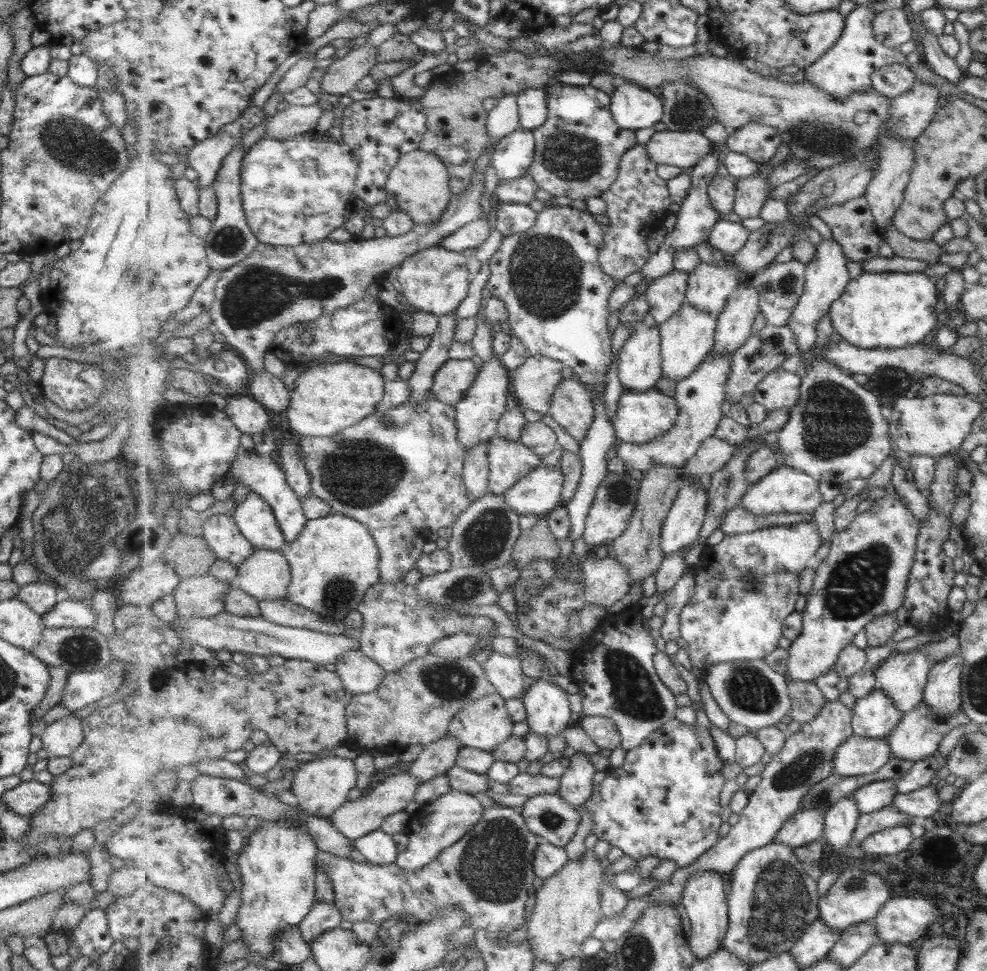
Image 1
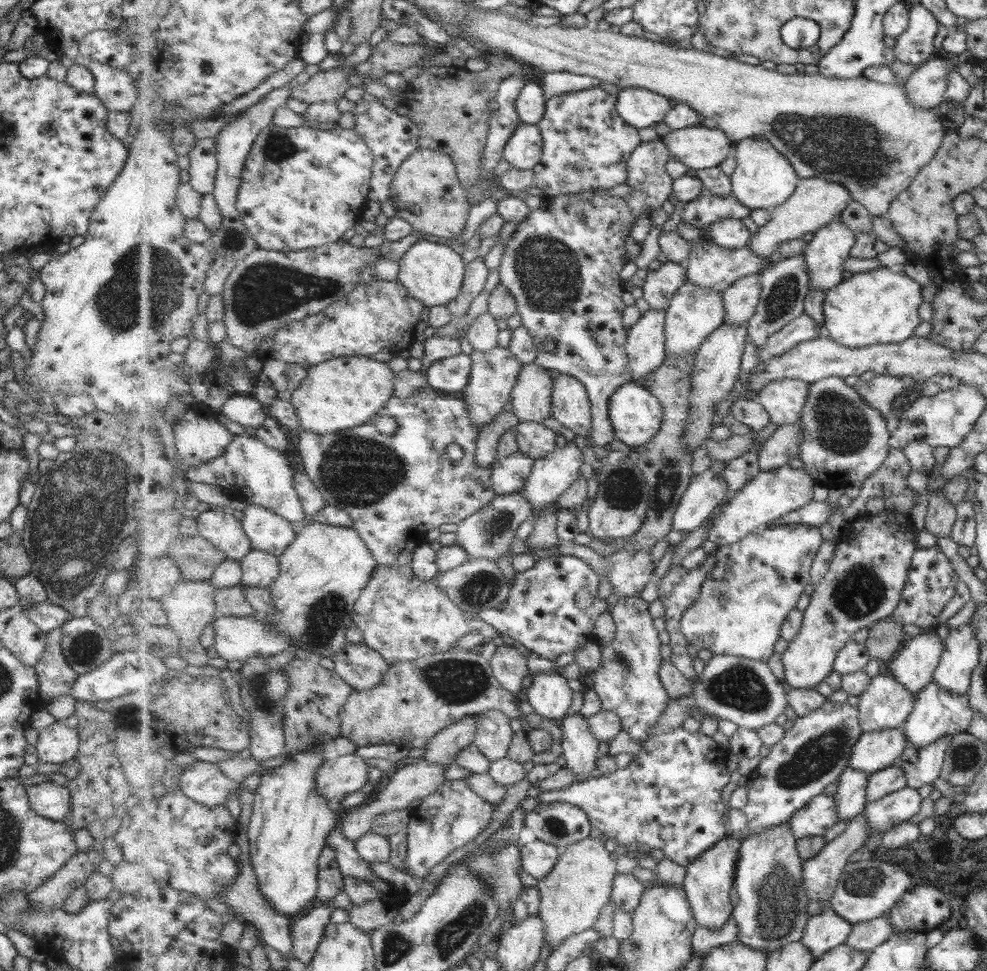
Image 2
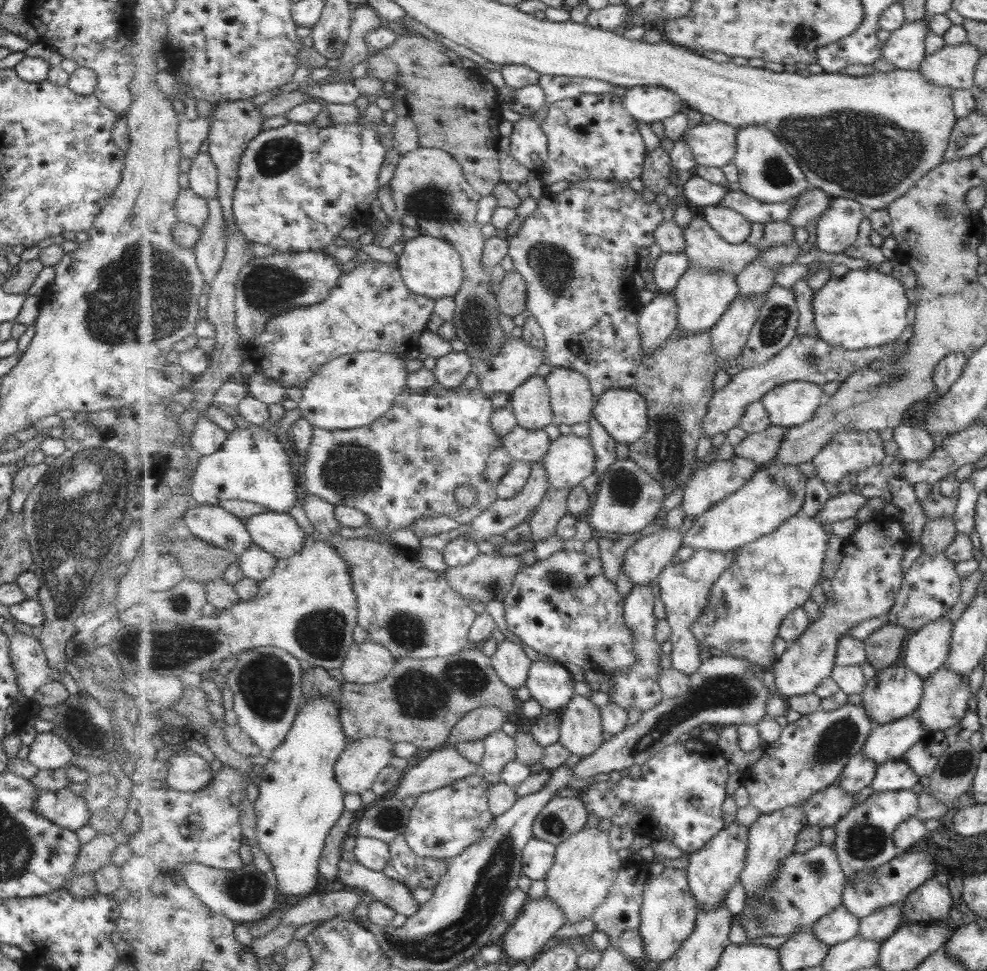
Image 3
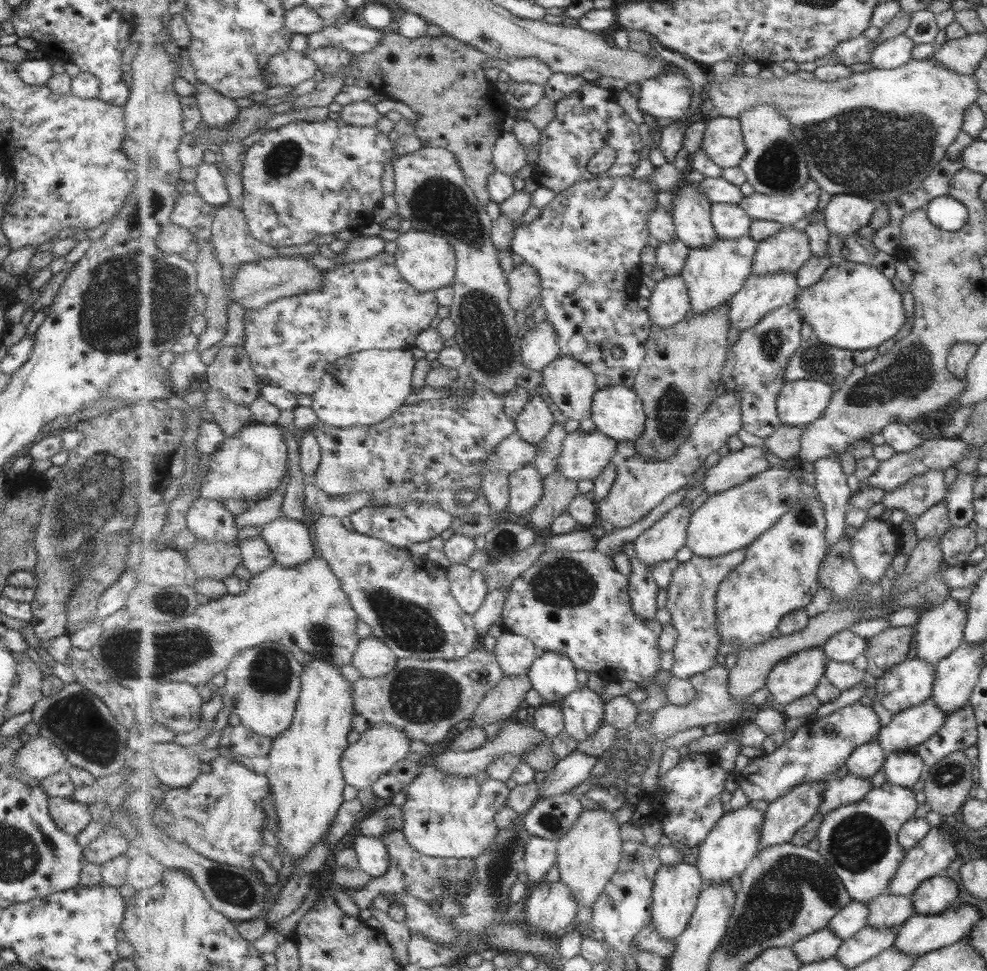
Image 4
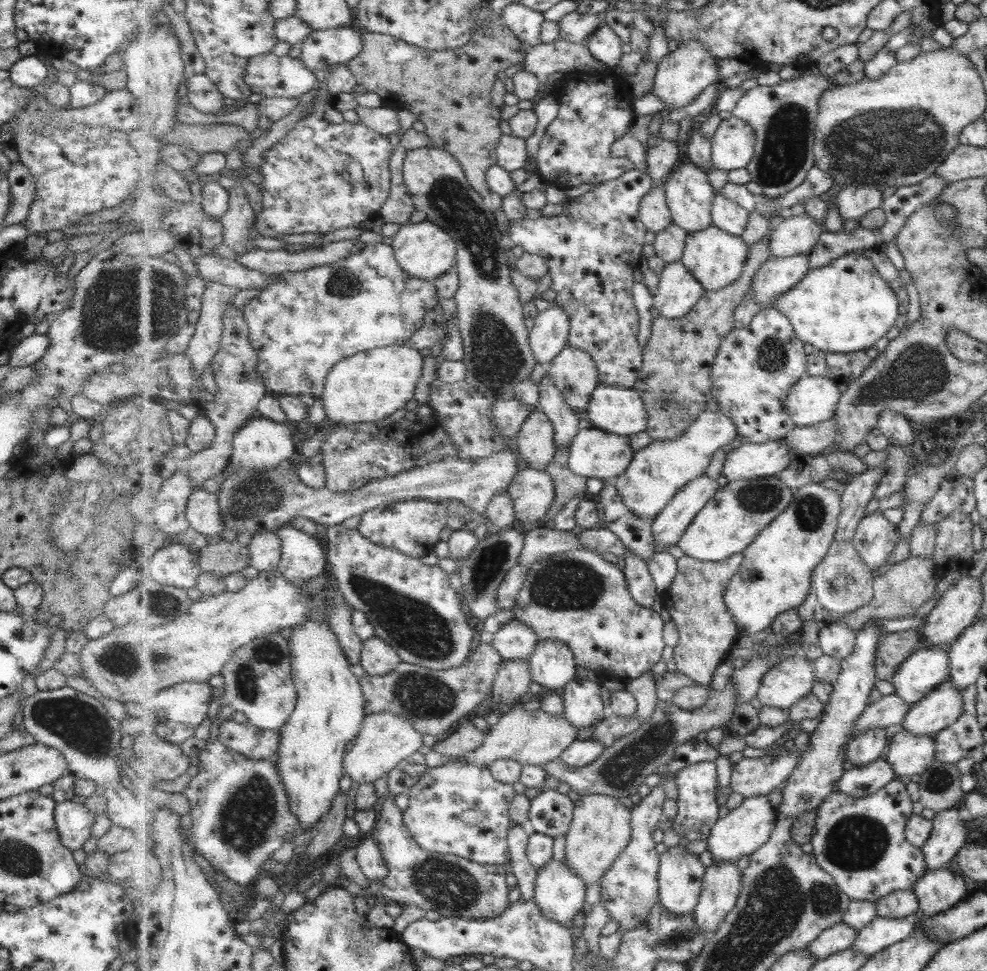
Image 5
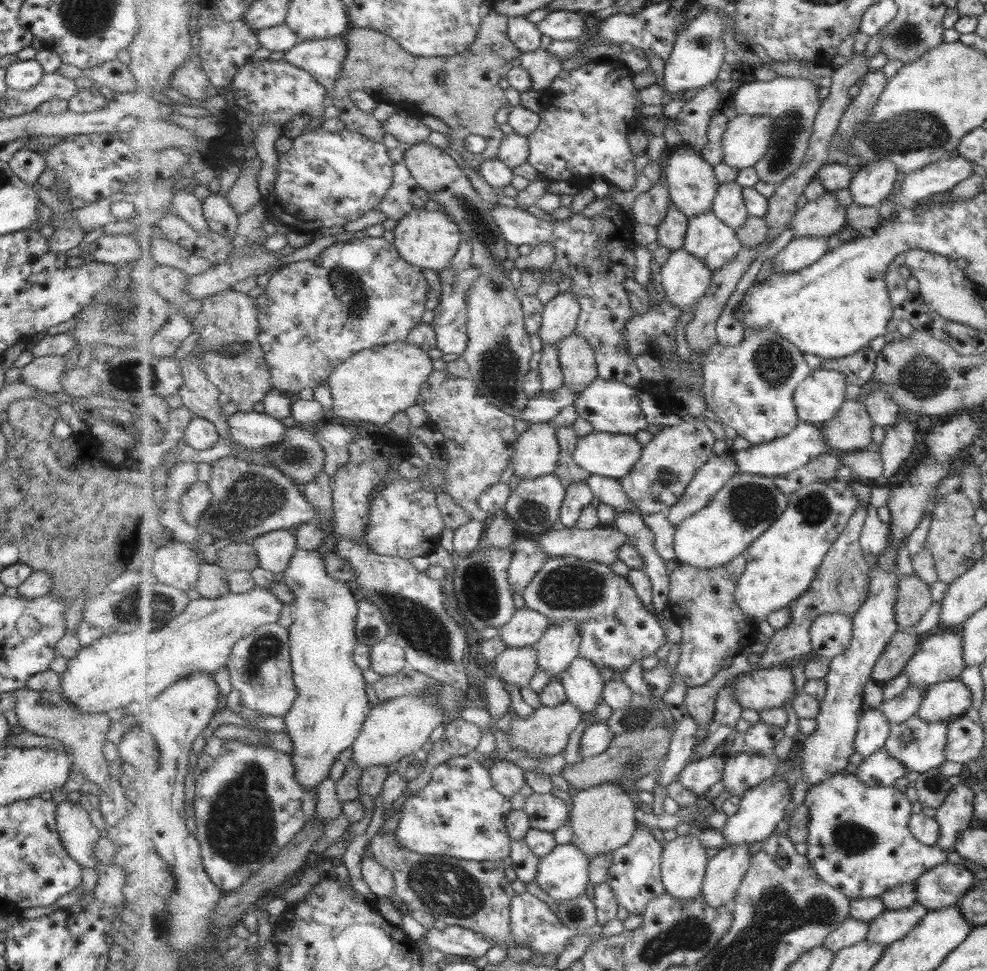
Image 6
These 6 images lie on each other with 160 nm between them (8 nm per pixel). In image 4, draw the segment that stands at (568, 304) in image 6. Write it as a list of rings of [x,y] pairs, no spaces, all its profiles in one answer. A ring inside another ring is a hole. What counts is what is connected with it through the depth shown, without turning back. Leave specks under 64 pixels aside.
[[[549,321],[533,325],[521,340],[521,358],[529,370],[541,372],[560,355],[559,338]]]

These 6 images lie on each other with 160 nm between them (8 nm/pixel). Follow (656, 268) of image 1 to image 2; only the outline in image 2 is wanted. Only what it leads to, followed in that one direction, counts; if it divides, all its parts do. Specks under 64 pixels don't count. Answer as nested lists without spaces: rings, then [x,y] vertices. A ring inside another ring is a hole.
[[[704,188],[699,198],[685,203],[681,220],[706,234],[717,220],[727,217],[743,220],[747,216],[751,217],[752,211],[749,207],[743,206],[733,194],[729,198],[719,198],[712,190]]]

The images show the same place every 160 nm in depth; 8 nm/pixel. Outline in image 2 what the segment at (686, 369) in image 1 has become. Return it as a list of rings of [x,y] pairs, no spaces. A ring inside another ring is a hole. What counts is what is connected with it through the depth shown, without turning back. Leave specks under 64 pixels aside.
[[[693,281],[685,284],[675,293],[666,311],[666,348],[673,356],[695,356],[701,350],[703,342],[726,322],[726,304],[723,292],[712,288],[703,288]]]

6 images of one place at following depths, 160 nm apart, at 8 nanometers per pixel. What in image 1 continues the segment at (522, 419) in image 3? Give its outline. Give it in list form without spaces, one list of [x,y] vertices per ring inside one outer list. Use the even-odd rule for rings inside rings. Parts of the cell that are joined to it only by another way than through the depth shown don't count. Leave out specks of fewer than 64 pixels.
[[[538,355],[529,358],[519,369],[511,372],[518,406],[542,415],[549,413],[550,400],[564,380],[565,367],[557,360]]]

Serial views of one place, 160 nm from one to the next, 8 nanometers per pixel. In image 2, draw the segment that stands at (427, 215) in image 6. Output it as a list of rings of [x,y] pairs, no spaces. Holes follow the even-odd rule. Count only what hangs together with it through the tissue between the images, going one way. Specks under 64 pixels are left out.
[[[444,241],[416,242],[399,260],[398,279],[407,287],[411,296],[432,306],[449,305],[461,294],[467,272],[466,264],[452,247]]]

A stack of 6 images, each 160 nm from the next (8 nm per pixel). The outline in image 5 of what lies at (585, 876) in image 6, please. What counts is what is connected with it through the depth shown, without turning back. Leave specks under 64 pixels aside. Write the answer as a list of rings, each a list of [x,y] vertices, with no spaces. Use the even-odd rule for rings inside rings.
[[[565,857],[551,860],[540,869],[534,899],[548,917],[569,928],[577,913],[588,910],[587,885]]]

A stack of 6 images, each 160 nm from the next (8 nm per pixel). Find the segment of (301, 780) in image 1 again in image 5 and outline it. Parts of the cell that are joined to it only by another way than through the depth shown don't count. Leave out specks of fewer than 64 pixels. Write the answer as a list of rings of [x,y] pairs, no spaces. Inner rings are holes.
[[[391,711],[366,715],[362,730],[359,731],[357,738],[354,739],[355,743],[344,756],[346,773],[356,784],[375,782],[397,768],[402,760],[422,750],[424,737],[425,735],[419,732],[407,717],[397,716]]]

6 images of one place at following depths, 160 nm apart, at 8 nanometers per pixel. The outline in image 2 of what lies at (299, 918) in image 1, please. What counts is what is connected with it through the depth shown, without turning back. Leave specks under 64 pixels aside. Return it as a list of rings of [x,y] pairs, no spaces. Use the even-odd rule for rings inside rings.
[[[319,743],[312,749],[290,753],[282,765],[261,774],[261,780],[253,792],[254,812],[248,825],[250,852],[269,852],[249,854],[257,874],[257,884],[261,894],[275,910],[293,918],[316,903],[319,859],[326,848],[329,834],[337,829],[342,816],[342,811],[333,810],[318,789],[316,776],[326,762],[323,752],[323,743]]]

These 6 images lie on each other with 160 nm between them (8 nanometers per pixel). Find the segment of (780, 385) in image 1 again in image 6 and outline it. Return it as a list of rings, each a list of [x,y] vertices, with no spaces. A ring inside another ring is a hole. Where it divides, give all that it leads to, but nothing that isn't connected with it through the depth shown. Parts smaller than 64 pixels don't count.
[[[815,370],[794,395],[799,420],[823,424],[835,419],[845,403],[847,384],[837,370]]]

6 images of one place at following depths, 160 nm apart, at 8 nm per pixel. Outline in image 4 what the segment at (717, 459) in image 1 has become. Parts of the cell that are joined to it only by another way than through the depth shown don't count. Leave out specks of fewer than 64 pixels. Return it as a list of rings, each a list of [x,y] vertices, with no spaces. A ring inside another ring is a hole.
[[[783,424],[770,436],[765,438],[766,452],[771,452],[786,462],[794,463],[802,452],[802,438],[805,427]]]

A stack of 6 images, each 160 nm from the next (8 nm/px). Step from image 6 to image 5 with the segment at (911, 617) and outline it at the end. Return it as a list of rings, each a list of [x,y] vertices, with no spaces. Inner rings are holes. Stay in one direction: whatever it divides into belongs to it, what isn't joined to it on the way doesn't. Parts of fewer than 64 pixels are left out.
[[[912,556],[891,564],[874,578],[873,600],[855,611],[847,618],[835,620],[835,623],[845,622],[859,632],[868,622],[893,620],[894,618],[913,617],[929,600],[935,584],[935,571],[931,556]]]

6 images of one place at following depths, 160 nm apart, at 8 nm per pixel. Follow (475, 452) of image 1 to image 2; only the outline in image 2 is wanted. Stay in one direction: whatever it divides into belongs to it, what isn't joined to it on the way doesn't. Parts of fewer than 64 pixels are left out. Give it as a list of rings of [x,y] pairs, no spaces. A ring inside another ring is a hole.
[[[510,410],[503,412],[499,420],[486,424],[480,431],[478,447],[476,448],[479,468],[489,470],[498,458],[498,446],[501,437],[510,429],[516,428],[519,418]]]

